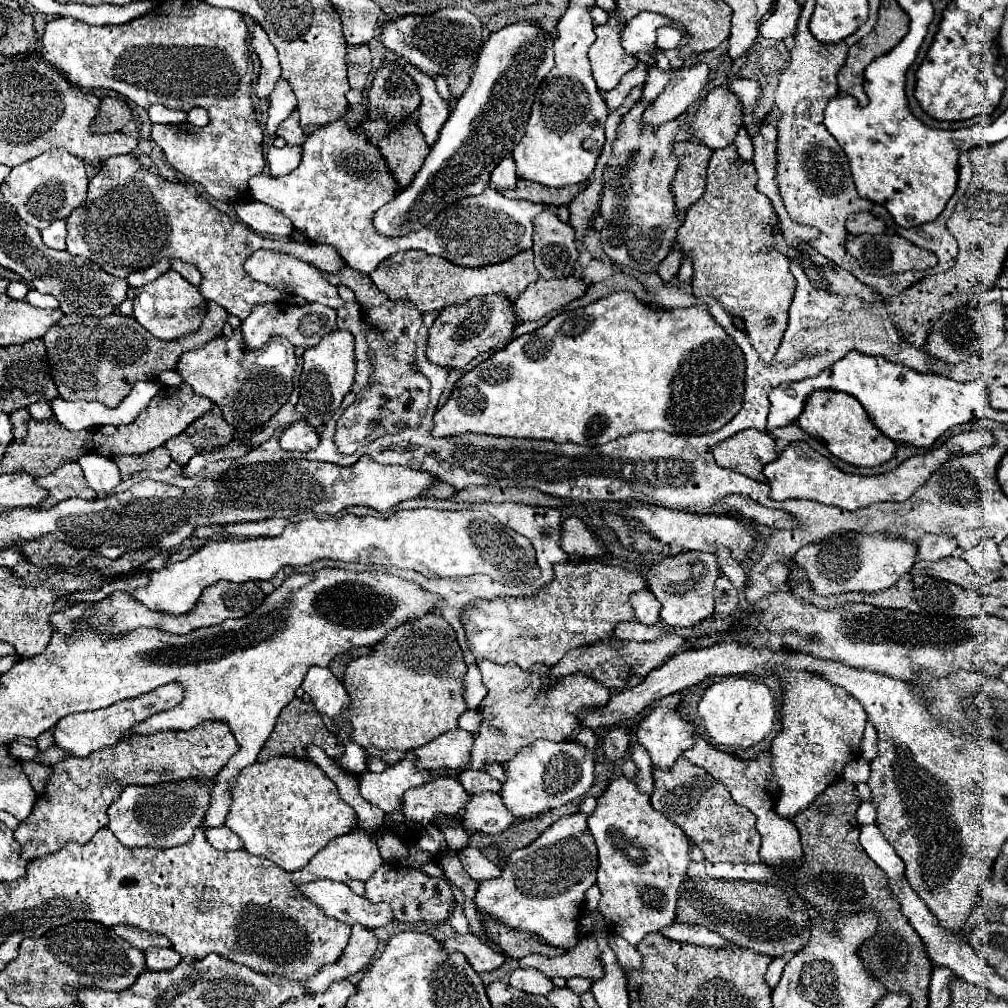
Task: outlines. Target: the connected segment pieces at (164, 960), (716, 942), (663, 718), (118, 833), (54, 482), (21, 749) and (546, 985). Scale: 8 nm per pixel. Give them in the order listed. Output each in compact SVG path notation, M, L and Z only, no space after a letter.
M151 947L151 951L145 951L145 957L149 971L167 971L181 961L175 949L159 949L159 947L157 949Z
M673 923L665 929L661 929L661 935L679 941L679 943L689 943L689 945L699 945L699 947L711 947L711 949L727 949L727 941L719 935L713 933L701 925L681 925Z
M657 707L637 725L637 743L647 749L651 765L669 771L677 757L693 745L695 729L675 709Z
M179 781L151 785L129 785L123 789L121 799L109 807L109 829L125 847L155 847L169 849L187 843L193 831L203 823L209 807L209 791L213 781Z
M65 463L53 473L39 477L37 483L45 489L49 489L49 497L39 505L39 507L53 507L55 503L61 503L71 497L81 497L81 499L95 499L95 491L87 487L87 481L83 479L83 471L79 463Z
M14 742L9 749L9 753L11 753L13 758L20 761L34 760L37 756L38 749Z
M521 969L521 971L513 971L511 975L511 985L515 989L521 989L525 993L533 993L533 995L547 995L553 987L551 979L547 979L543 973L539 971L531 971L531 969Z

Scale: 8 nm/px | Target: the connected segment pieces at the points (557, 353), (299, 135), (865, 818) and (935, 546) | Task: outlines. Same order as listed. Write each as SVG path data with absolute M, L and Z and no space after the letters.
M619 291L609 297L603 297L595 303L589 303L575 311L563 311L557 317L553 317L547 325L539 327L537 331L529 335L521 335L513 339L505 349L497 351L487 361L479 363L475 369L467 371L453 387L451 397L447 403L435 413L435 437L447 437L447 435L459 435L459 433L487 433L495 437L525 437L525 439L551 439L557 443L573 441L579 445L605 445L621 435L629 435L633 431L667 431L667 433L679 433L679 435L703 435L717 431L727 421L731 421L737 411L743 405L743 377L745 377L745 359L743 351L735 347L735 341L711 319L711 313L707 311L707 305L695 305L687 309L653 309L651 305L641 303L635 293L631 291Z
M293 111L289 115L289 119L285 119L279 127L277 127L277 137L283 137L289 145L303 145L305 143L305 133L299 125L299 111Z
M863 801L857 809L857 821L861 825L869 825L875 823L875 805L871 801Z
M923 535L919 541L917 541L917 559L923 559L923 561L937 561L937 559L943 559L943 557L949 557L953 555L959 545L953 537L949 535Z

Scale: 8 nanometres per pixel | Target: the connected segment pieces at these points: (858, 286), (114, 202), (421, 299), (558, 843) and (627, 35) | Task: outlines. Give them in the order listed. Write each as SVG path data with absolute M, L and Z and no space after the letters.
M827 265L827 267L817 267L819 275L825 279L827 287L831 293L839 293L839 295L859 295L863 301L875 301L875 293L871 287L863 285L859 279L855 279L853 273L835 267L835 265Z
M127 153L103 161L99 175L89 181L85 205L79 205L67 217L67 251L91 259L115 277L127 277L129 273L151 267L161 259L181 259L201 271L203 281L199 293L239 319L247 319L251 307L257 303L291 301L291 295L255 283L247 275L243 263L255 251L267 249L297 255L297 259L315 263L315 267L325 269L327 273L335 273L345 265L329 245L317 245L309 240L297 243L269 239L249 227L246 231L246 227L241 222L234 223L227 213L213 207L199 193L197 185L167 181L147 171L133 153Z
M411 249L411 251L399 251L387 257L385 261L379 263L379 267L369 277L379 291L387 293L389 299L409 299L419 311L429 313L435 309L443 309L447 305L463 303L471 299L473 295L483 297L489 293L499 293L499 291L507 293L507 297L515 301L529 283L539 279L539 273L533 265L533 251L523 251L523 255L515 255L513 259L503 261L499 265L467 269L467 267L459 267L445 261L443 257Z
M573 813L555 821L529 847L509 855L501 877L481 881L475 905L483 915L499 917L505 925L543 937L549 945L571 949L579 943L579 917L585 891L597 879L597 845L587 827L585 813Z
M643 11L635 15L635 19L627 21L627 27L621 33L623 49L629 55L637 55L639 51L647 53L655 45L656 30L661 25L675 27L675 23L671 23L671 17L667 15L659 15L651 11Z

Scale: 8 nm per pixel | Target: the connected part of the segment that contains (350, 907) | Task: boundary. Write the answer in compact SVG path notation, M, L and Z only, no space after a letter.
M323 879L301 885L299 891L319 905L329 917L335 917L347 925L361 923L375 929L393 921L391 907L387 907L387 903L371 903L367 897L353 893L345 883Z

